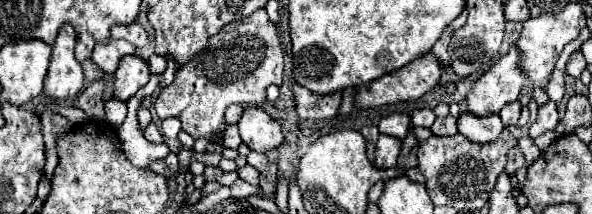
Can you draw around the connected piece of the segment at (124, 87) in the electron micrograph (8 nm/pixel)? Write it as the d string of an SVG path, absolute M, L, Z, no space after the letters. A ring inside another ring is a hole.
M131 54L123 56L119 62L119 68L115 72L115 98L127 100L131 98L139 88L143 88L149 82L149 62Z

